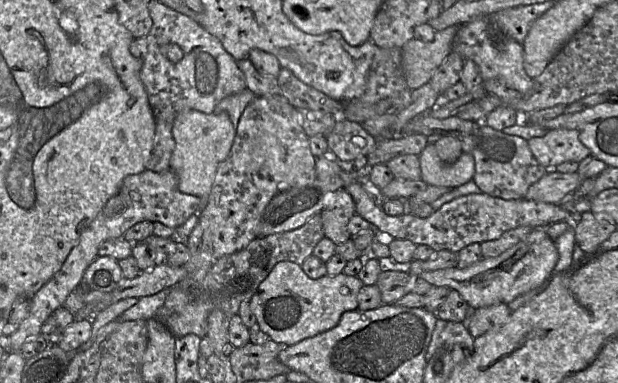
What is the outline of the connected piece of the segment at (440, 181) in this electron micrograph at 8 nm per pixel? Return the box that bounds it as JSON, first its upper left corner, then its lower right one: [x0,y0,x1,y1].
[419,141,475,188]

